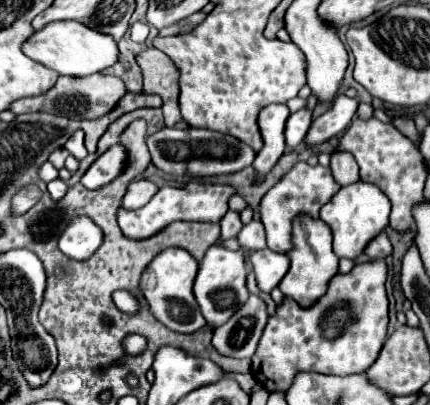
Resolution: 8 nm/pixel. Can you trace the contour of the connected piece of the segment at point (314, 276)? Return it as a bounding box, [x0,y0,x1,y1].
[280,216,338,308]

